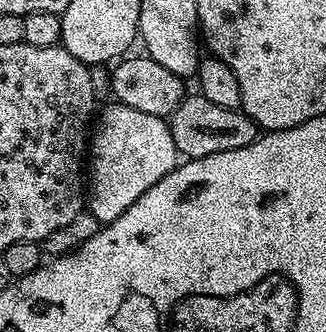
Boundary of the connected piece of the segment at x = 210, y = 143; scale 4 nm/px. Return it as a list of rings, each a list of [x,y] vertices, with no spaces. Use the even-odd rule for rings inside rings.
[[[199,95],[185,96],[178,108],[172,113],[172,116],[167,118],[167,122],[170,135],[174,139],[176,152],[184,159],[218,155],[218,151],[235,151],[238,147],[246,147],[250,143],[254,143],[258,136],[258,126],[240,109],[218,107],[218,103],[210,103],[210,99]]]

